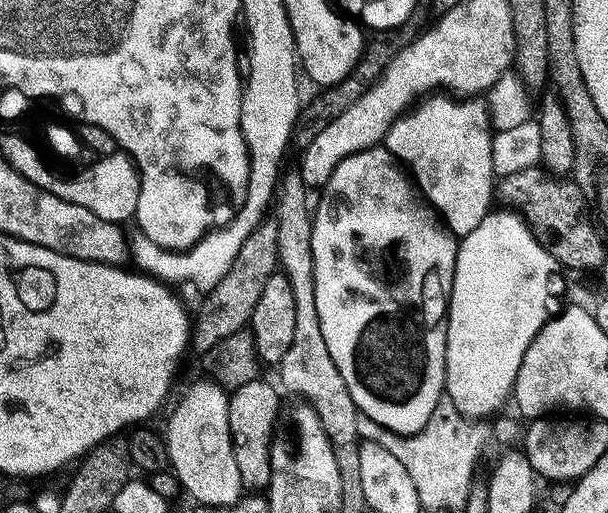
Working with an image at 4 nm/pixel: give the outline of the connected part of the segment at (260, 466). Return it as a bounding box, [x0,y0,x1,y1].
[229,380,283,492]

